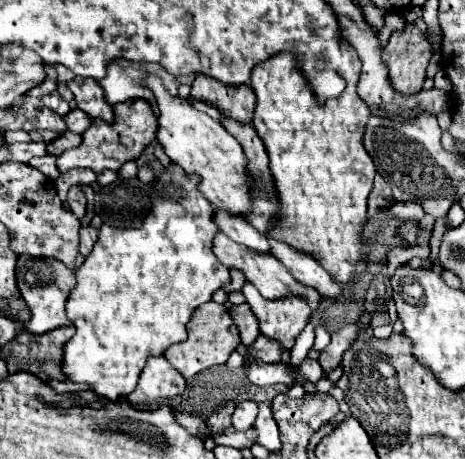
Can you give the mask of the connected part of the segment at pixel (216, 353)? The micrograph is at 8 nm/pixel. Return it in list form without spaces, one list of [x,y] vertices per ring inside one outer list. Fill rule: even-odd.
[[[208,302],[204,306],[200,306],[196,310],[196,314],[192,314],[190,324],[186,326],[188,330],[188,338],[184,342],[172,344],[168,346],[168,350],[164,352],[166,360],[184,376],[184,378],[192,378],[194,374],[198,374],[200,370],[212,368],[216,364],[226,364],[228,356],[236,350],[236,346],[240,344],[240,336],[238,336],[238,328],[230,316],[230,310],[224,304],[216,304],[216,302]]]

